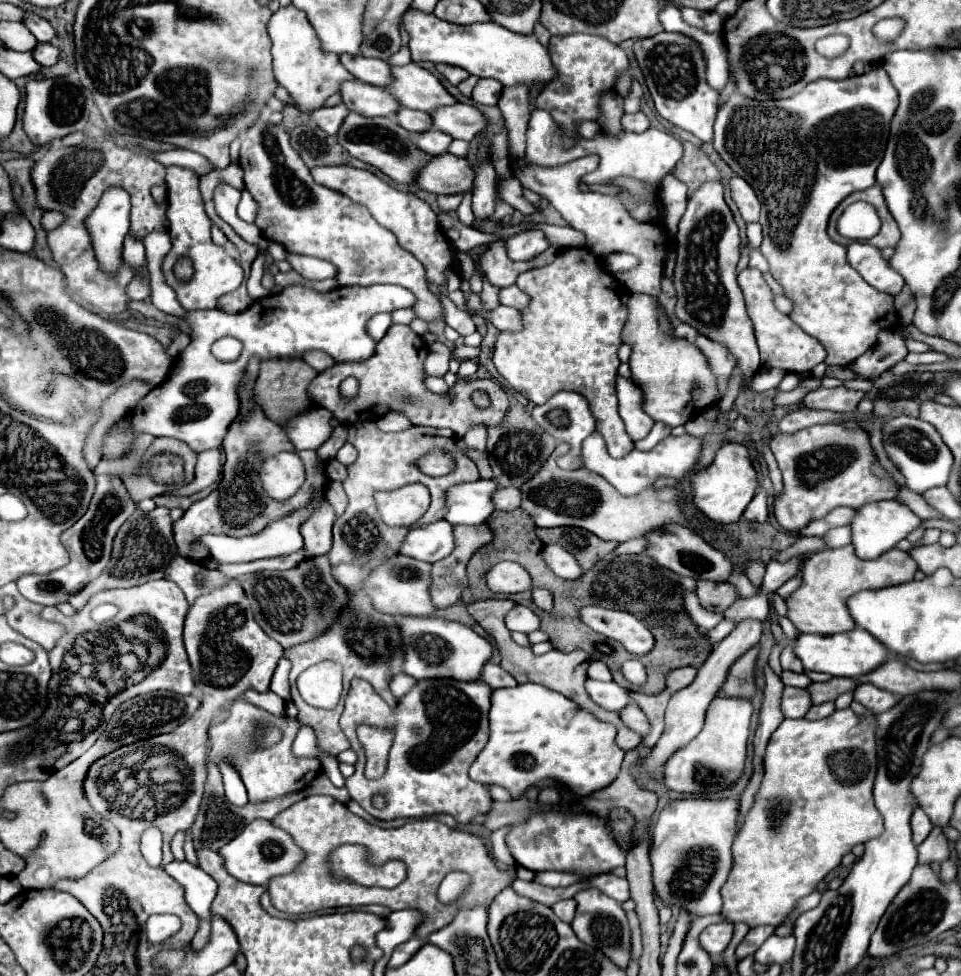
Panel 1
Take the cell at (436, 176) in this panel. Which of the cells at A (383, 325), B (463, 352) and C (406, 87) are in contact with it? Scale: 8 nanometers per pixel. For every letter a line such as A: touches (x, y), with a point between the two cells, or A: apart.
A: apart
B: apart
C: apart

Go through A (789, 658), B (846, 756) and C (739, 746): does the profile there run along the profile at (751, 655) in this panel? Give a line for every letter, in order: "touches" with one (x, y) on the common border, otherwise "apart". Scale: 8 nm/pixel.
A: apart
B: apart
C: touches (734, 697)

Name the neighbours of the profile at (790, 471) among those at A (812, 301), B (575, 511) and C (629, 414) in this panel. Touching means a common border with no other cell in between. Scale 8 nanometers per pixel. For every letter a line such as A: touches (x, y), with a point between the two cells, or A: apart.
A: apart
B: apart
C: apart

